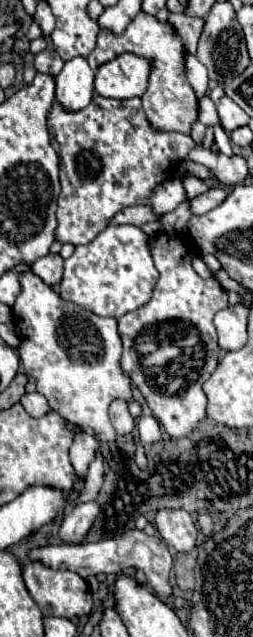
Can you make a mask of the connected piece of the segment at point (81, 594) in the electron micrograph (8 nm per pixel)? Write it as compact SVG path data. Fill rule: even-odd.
M32 561L24 567L24 583L32 595L32 599L38 603L44 617L82 617L90 615L92 609L92 593L88 583L74 571L56 571L46 567L40 561Z

